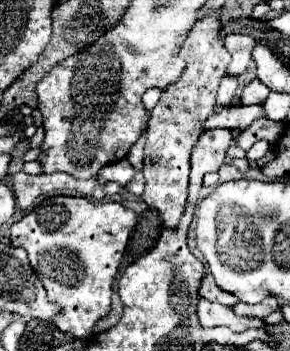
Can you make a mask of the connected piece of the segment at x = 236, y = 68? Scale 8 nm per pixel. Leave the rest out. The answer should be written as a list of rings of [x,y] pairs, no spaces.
[[[229,34],[225,36],[225,48],[231,52],[231,62],[227,66],[227,74],[243,74],[251,62],[251,50],[259,44],[259,40],[247,34]]]

